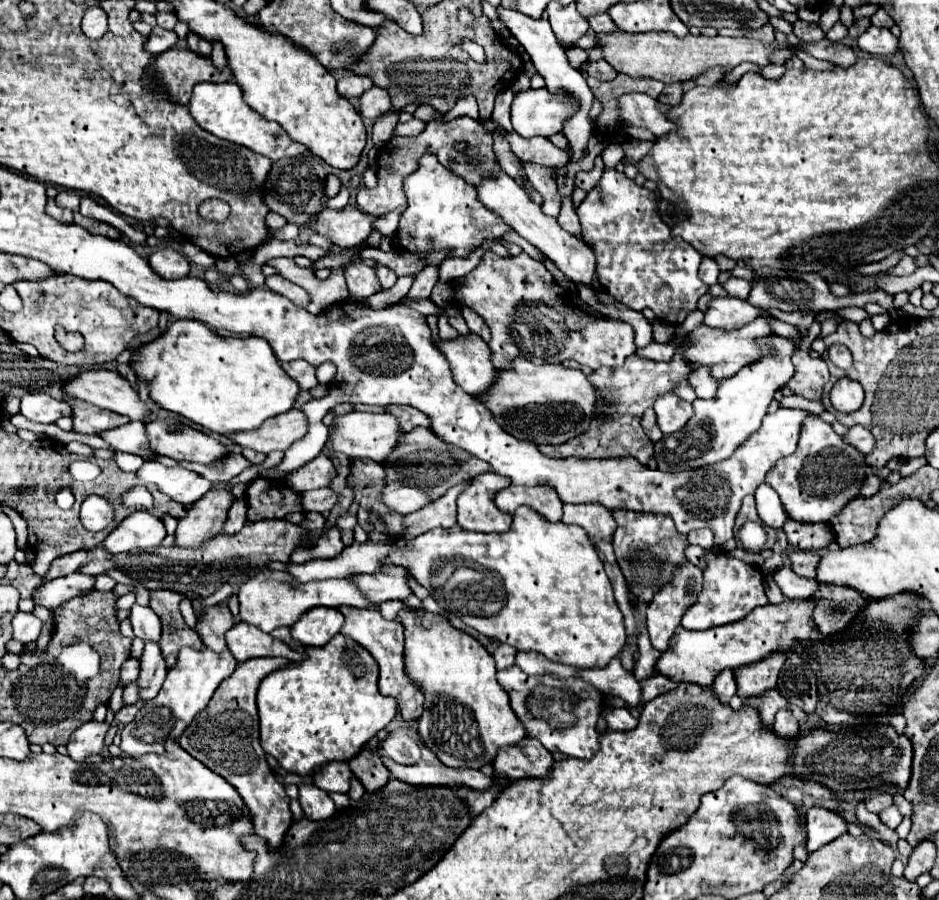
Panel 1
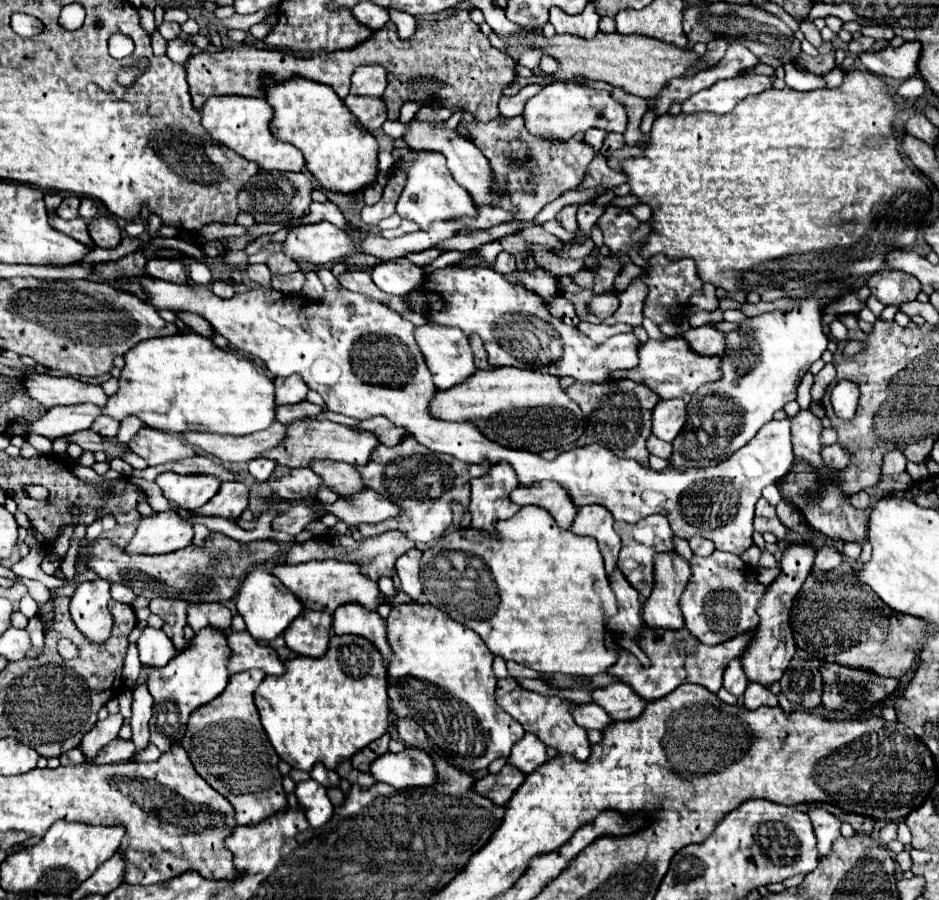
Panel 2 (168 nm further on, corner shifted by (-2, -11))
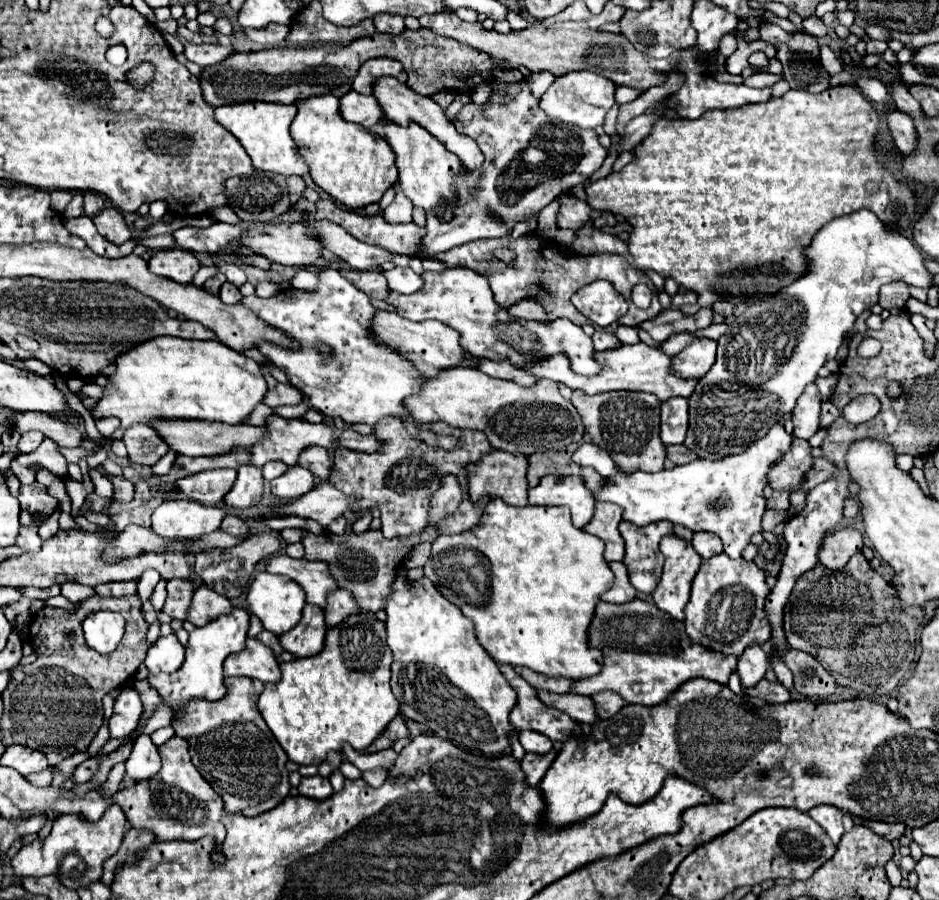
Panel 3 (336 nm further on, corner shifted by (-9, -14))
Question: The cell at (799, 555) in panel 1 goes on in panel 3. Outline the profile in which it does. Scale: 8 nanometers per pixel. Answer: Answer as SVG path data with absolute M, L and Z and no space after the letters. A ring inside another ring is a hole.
M841 528L829 534L827 540L823 542L823 548L819 552L819 562L831 570L839 570L861 548L863 548L861 532L857 532L855 528Z

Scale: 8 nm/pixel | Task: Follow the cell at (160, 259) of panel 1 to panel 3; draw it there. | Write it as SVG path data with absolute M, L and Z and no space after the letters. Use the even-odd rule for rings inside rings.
M167 248L157 250L149 258L149 268L153 274L171 278L175 282L191 282L195 272L199 270L199 260L193 256L193 252L183 248Z

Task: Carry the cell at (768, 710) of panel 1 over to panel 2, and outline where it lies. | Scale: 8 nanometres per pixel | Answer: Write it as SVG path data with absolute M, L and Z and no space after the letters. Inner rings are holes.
M750 683L746 687L746 693L744 693L744 705L746 707L762 707L762 705L776 707L778 705L778 697L768 687Z

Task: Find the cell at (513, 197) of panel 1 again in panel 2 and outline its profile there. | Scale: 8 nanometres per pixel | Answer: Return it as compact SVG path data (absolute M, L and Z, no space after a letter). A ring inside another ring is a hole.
M412 119L406 125L404 139L406 139L406 143L408 143L410 149L418 149L418 151L420 149L434 149L434 151L444 153L444 157L448 159L448 169L452 171L456 183L460 183L464 189L468 189L468 193L472 195L472 199L474 199L476 205L498 205L502 209L516 211L514 205L510 203L510 199L506 195L494 193L494 189L498 185L492 181L492 171L490 171L488 159L480 153L480 149L476 145L472 145L470 139L466 139L464 135L460 135L456 129L446 129L442 121L440 123L430 123L430 121Z

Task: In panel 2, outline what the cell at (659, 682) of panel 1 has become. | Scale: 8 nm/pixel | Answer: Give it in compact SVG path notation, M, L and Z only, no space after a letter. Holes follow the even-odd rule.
M620 681L602 689L594 689L592 701L598 703L616 721L636 719L646 707L646 701L640 699L626 683Z

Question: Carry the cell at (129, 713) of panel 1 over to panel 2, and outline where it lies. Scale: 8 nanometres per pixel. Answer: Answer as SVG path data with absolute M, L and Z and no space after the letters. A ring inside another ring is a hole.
M114 739L104 749L100 749L100 753L92 759L92 763L96 763L96 765L120 763L120 761L128 761L132 757L132 753L134 753L134 743L132 741Z

